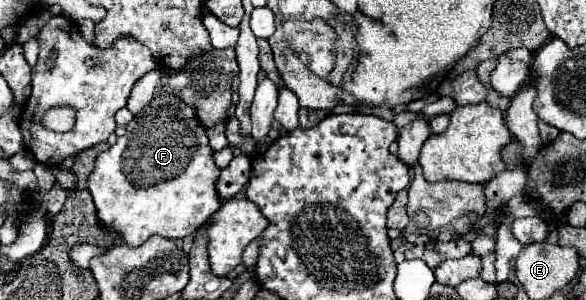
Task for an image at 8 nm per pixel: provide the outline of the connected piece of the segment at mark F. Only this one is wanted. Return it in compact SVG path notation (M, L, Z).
M157 96L129 122L127 134L117 138L117 142L95 160L87 188L93 196L101 226L113 230L127 246L137 248L155 234L169 240L195 234L221 206L221 198L215 190L219 172L221 170L213 164L205 128L197 122L195 108L175 96Z

